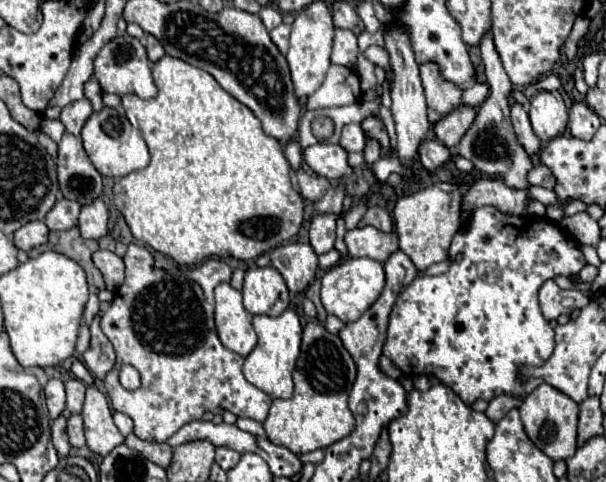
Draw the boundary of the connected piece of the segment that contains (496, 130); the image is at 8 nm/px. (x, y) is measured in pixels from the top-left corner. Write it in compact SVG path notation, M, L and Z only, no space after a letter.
M491 32L483 36L481 58L483 58L483 64L485 64L485 74L487 74L487 84L489 84L489 96L481 104L473 126L467 130L467 134L459 142L459 154L463 158L471 160L479 172L483 172L487 176L493 176L493 178L501 178L505 182L505 186L527 190L529 188L527 174L533 168L533 164L531 164L533 160L523 150L523 146L517 142L517 136L515 136L513 126L511 126L511 118L509 118L511 82L509 82L509 78L507 78L507 74L505 74L505 70L501 66L501 60L499 60L499 56L495 52Z

